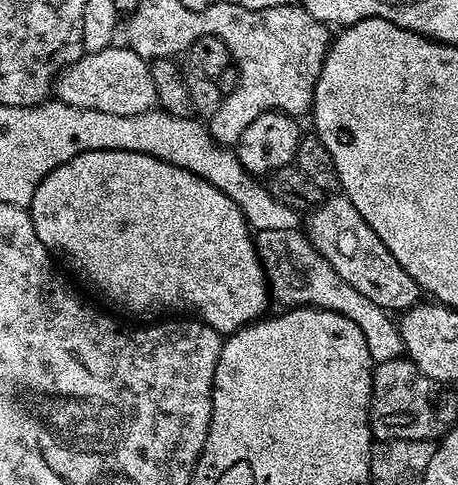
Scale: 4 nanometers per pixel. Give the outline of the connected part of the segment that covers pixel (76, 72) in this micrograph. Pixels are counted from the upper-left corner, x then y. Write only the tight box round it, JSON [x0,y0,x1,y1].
[52,46,158,116]

